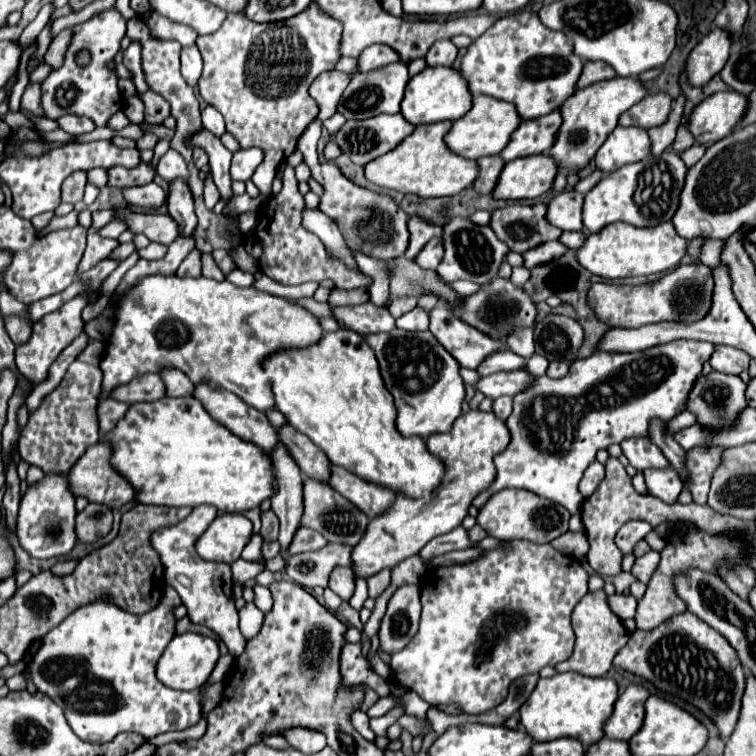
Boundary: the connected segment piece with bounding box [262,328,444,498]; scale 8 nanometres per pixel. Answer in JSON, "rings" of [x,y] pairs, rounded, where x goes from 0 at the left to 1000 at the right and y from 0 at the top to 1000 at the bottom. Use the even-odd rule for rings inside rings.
{"rings":[[[463,437],[431,439],[421,455],[357,468],[349,487],[360,505],[362,534],[394,571],[405,574],[439,614],[452,616],[481,635],[511,640],[542,659],[579,646],[585,608],[571,603],[553,577],[532,579],[521,566],[524,537],[508,513],[495,463]]]}

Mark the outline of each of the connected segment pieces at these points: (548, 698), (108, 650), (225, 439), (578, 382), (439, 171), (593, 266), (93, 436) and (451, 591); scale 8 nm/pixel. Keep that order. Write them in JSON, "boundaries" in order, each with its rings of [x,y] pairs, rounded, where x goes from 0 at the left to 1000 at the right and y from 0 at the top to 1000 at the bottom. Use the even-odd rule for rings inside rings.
{"boundaries":[[[[746,889],[730,897],[714,897],[709,913],[688,937],[688,958],[709,981],[728,981],[733,976],[754,974],[780,987],[799,976],[799,958],[812,939],[817,923],[817,905],[810,897],[775,897],[765,889]]],[[[225,775],[217,778],[217,791],[209,804],[190,812],[172,812],[146,796],[124,796],[98,807],[82,825],[77,825],[56,844],[48,868],[37,878],[37,892],[50,915],[66,921],[66,926],[71,926],[85,939],[85,947],[98,971],[103,971],[114,981],[138,984],[159,968],[175,966],[180,971],[188,971],[190,976],[204,976],[222,966],[243,966],[265,952],[267,910],[257,915],[235,915],[220,910],[206,897],[204,884],[222,849],[230,844],[233,817],[228,807],[238,799],[241,796],[235,783],[230,783],[230,778]]],[[[257,524],[175,534],[135,585],[148,590],[146,614],[180,648],[185,667],[233,672],[280,667],[291,677],[323,677],[360,656],[357,606],[286,558]]],[[[892,450],[884,455],[873,455],[847,466],[788,466],[780,474],[767,474],[762,481],[754,484],[754,492],[741,500],[730,503],[725,497],[712,497],[696,519],[680,524],[677,548],[669,556],[675,569],[675,587],[659,603],[653,603],[656,614],[656,632],[648,646],[638,648],[627,661],[624,669],[638,672],[646,659],[667,646],[690,646],[701,648],[709,656],[722,661],[733,661],[743,667],[757,680],[767,677],[770,653],[765,651],[765,635],[770,635],[772,622],[783,608],[788,608],[788,598],[794,593],[804,593],[810,587],[820,587],[825,579],[836,577],[857,577],[857,561],[862,553],[873,553],[878,558],[889,556],[894,548],[907,542],[907,529],[918,503],[926,497],[931,479],[939,476],[944,466],[944,455],[937,452],[918,452],[918,450]],[[717,526],[717,542],[701,548],[698,563],[690,558],[696,548],[704,542],[704,532]]],[[[595,159],[553,167],[548,172],[548,180],[532,185],[532,190],[526,190],[526,196],[516,201],[516,206],[505,206],[505,212],[484,217],[484,235],[500,246],[526,251],[534,257],[550,257],[556,262],[603,259],[614,249],[624,246],[635,222],[630,212],[611,209],[590,193],[587,180],[595,169],[598,169]]],[[[812,294],[796,302],[796,307],[775,312],[770,328],[762,331],[762,344],[783,362],[807,370],[831,365],[857,365],[892,354],[907,336],[907,325],[910,320],[892,307],[892,299],[886,294],[876,294],[862,302],[841,302],[825,294]]],[[[95,479],[77,513],[56,529],[56,537],[40,548],[34,566],[29,566],[24,585],[24,598],[29,608],[56,619],[58,627],[90,624],[103,603],[108,603],[116,590],[132,582],[127,550],[132,508],[135,489],[130,484]]],[[[680,714],[669,717],[653,728],[643,728],[632,741],[622,741],[616,746],[595,746],[595,749],[582,749],[582,751],[569,751],[563,754],[558,770],[556,770],[556,794],[558,794],[558,815],[556,815],[556,831],[542,854],[529,860],[526,865],[516,868],[516,886],[519,897],[529,902],[537,913],[548,913],[561,923],[569,934],[582,934],[582,931],[603,931],[608,942],[616,944],[638,944],[659,931],[667,929],[675,905],[696,892],[709,892],[720,881],[735,881],[738,876],[749,873],[759,857],[759,833],[754,828],[754,812],[765,794],[778,783],[778,757],[767,749],[767,743],[757,735],[749,735],[738,728],[733,728],[728,720],[701,720],[698,714]]]]}

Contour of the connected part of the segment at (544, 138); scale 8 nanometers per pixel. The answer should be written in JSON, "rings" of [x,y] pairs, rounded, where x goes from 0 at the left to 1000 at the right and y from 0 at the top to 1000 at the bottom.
{"rings":[[[733,146],[722,153],[714,153],[712,159],[693,159],[688,169],[677,177],[675,190],[661,201],[661,206],[675,214],[683,209],[717,204],[725,201],[735,185],[735,175],[743,164],[741,146]]]}

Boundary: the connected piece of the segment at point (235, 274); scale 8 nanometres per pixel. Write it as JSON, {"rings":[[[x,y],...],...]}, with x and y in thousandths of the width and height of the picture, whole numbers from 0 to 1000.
{"rings":[[[310,354],[304,362],[299,362],[299,370],[312,376],[312,378],[333,378],[336,373],[336,365],[331,360],[323,360],[317,354]]]}

